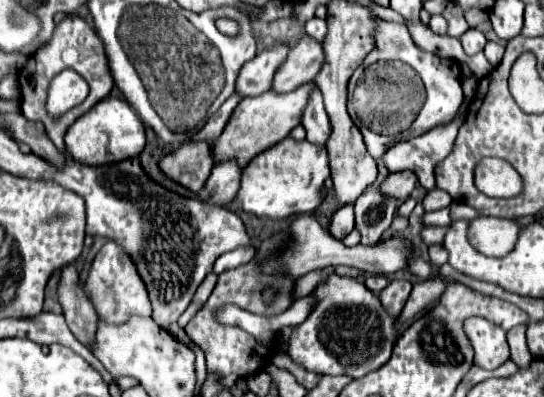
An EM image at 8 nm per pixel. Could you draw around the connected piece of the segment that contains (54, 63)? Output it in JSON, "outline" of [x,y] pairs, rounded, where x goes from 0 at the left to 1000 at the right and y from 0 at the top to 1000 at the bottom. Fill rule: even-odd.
{"outline":[[[121,40],[110,60],[103,60],[92,106],[85,116],[77,116],[70,131],[63,131],[44,156],[44,166],[37,176],[37,191],[33,191],[33,207],[37,207],[37,227],[40,227],[40,287],[55,305],[77,307],[85,332],[88,332],[88,348],[99,358],[99,368],[114,385],[121,383],[114,353],[118,353],[118,338],[129,322],[129,312],[143,292],[162,282],[162,272],[169,272],[176,257],[195,247],[202,237],[206,217],[210,217],[206,186],[202,186],[202,171],[199,171],[199,156],[195,156],[195,136],[191,136],[191,111],[176,91],[176,81],[162,65],[162,55],[151,50],[147,40]],[[118,171],[132,171],[147,191],[158,191],[158,207],[165,217],[165,237],[147,267],[140,267],[129,282],[121,282],[110,302],[96,302],[81,282],[85,222],[88,222],[88,202],[96,202],[96,191],[103,191],[103,181],[114,181]]]}

